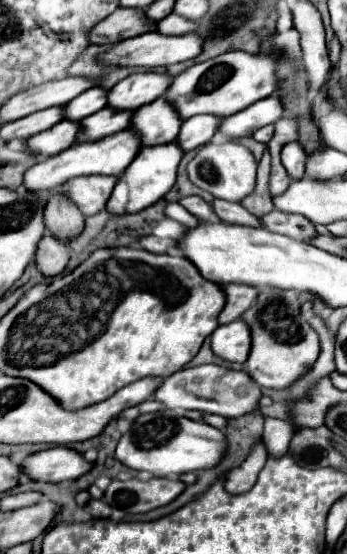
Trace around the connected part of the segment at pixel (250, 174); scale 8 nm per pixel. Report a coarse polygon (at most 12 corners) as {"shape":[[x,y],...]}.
{"shape":[[207,142],[189,180],[241,202],[255,188],[257,160],[239,142]]}

